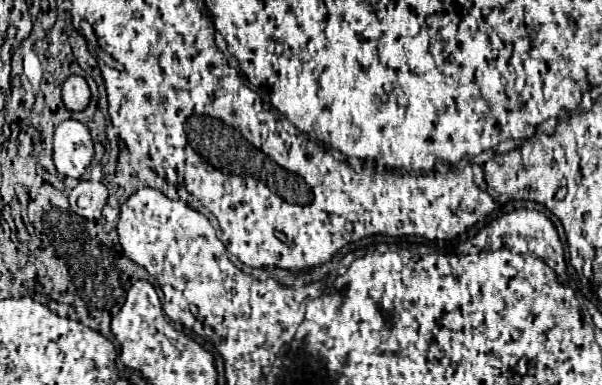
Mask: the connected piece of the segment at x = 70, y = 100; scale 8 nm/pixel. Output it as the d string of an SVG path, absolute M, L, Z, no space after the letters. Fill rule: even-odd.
M69 76L63 84L63 104L69 112L81 112L89 104L91 92L83 76Z

